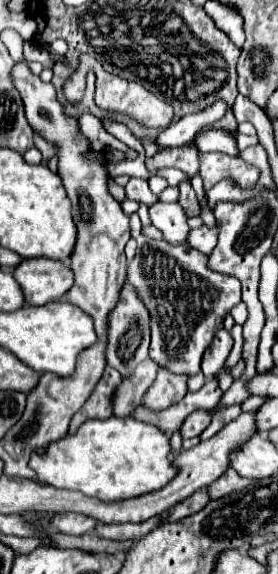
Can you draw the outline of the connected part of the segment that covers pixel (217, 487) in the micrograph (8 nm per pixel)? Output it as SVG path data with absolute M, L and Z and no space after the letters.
M227 469L223 473L223 477L219 477L217 481L213 481L209 487L207 487L207 493L211 499L219 499L219 497L225 497L229 493L235 493L235 491L241 491L245 489L247 485L251 485L253 481L251 479L243 479L235 473L235 469Z

